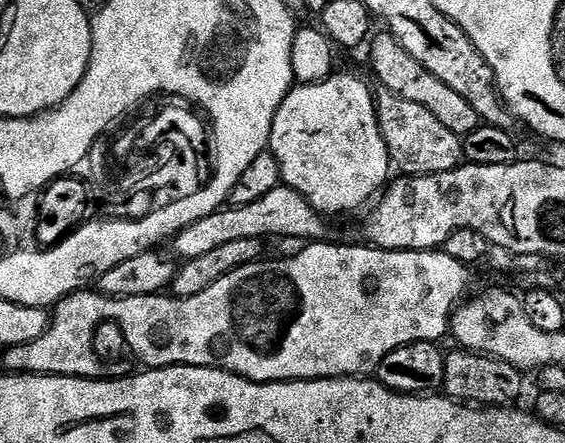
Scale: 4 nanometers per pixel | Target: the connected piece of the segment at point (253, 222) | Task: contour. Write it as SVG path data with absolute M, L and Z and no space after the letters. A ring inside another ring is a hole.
M280 183L276 189L261 195L261 199L256 199L254 203L217 209L214 213L205 215L205 219L197 219L197 223L186 225L173 238L174 256L183 261L197 259L197 255L205 255L206 252L222 247L225 243L234 243L237 239L296 237L299 243L315 243L326 238L323 237L327 233L326 223L328 224L324 214L318 213L297 191Z

